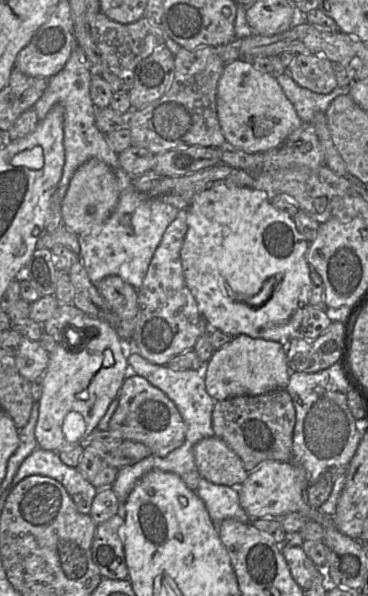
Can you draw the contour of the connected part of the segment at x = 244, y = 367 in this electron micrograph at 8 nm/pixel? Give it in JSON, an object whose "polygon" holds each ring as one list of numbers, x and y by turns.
{"polygon":[[237,335,219,349,216,349,203,367,207,393,221,401,240,395,261,395,277,389,286,389,290,370,286,353,279,341]]}

